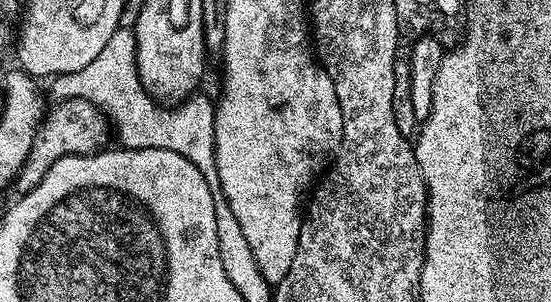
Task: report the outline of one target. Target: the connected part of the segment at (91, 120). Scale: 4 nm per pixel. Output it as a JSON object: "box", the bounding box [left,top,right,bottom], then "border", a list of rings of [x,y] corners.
{"box":[16,97,112,194],"border":[[[73,97],[71,101],[59,101],[53,107],[55,109],[51,113],[49,110],[35,129],[34,142],[28,151],[26,162],[18,168],[16,185],[18,184],[19,194],[32,191],[32,187],[36,187],[40,179],[48,175],[48,167],[52,167],[56,159],[64,159],[68,155],[97,153],[107,144],[106,136],[109,133],[111,136],[112,129],[106,114],[92,103]]]}

